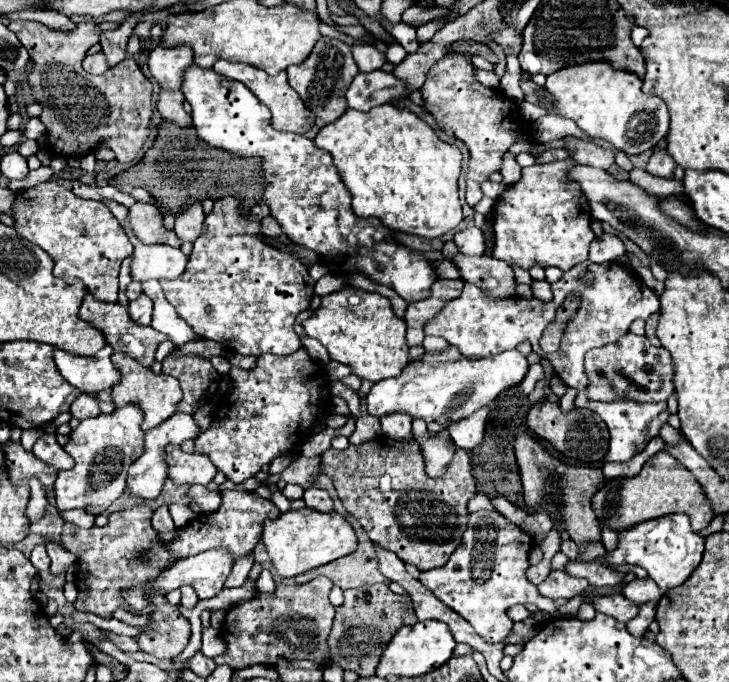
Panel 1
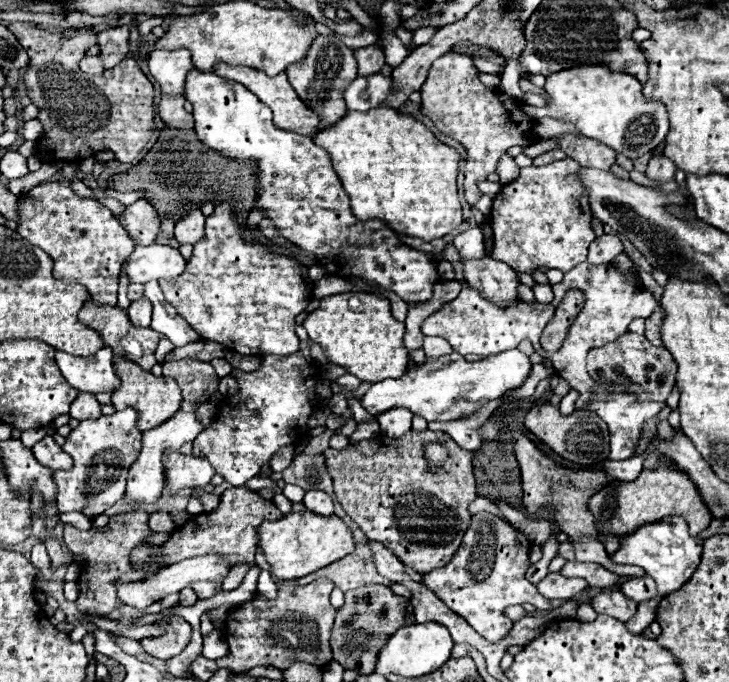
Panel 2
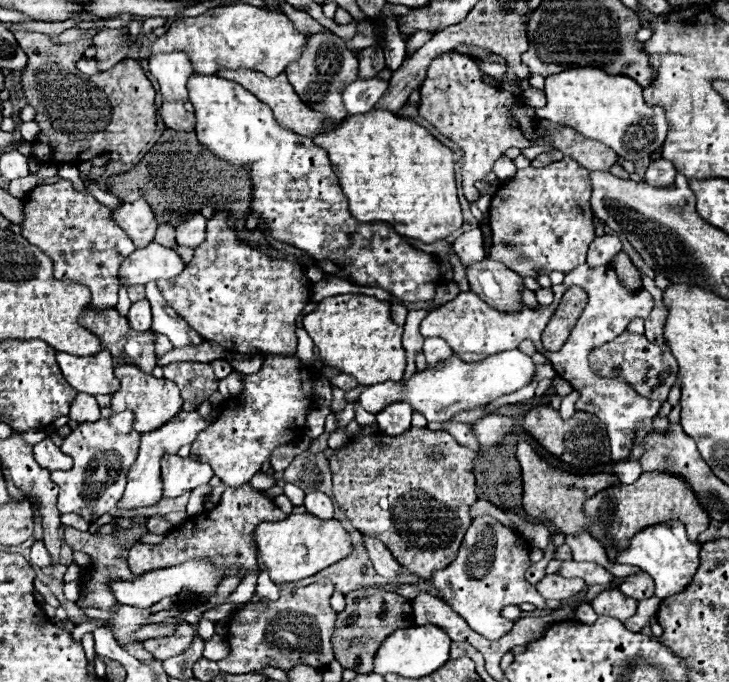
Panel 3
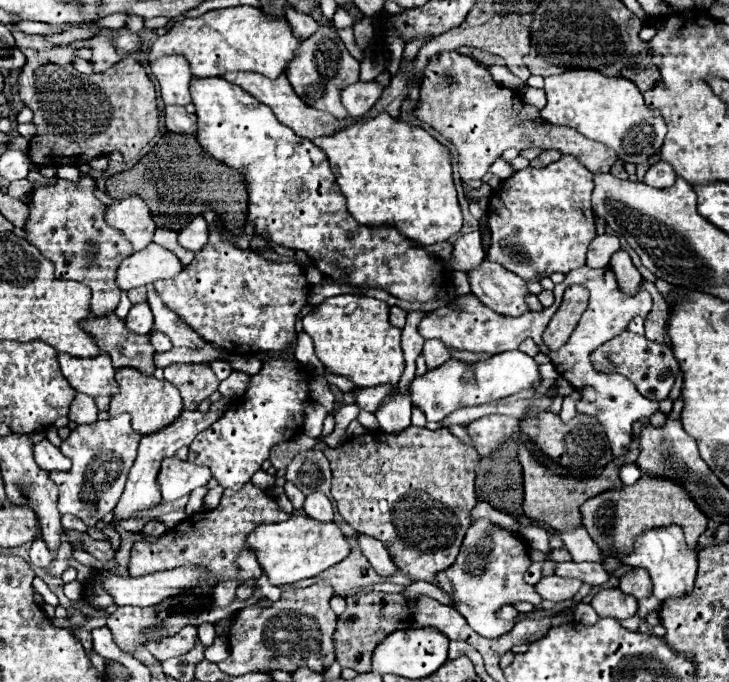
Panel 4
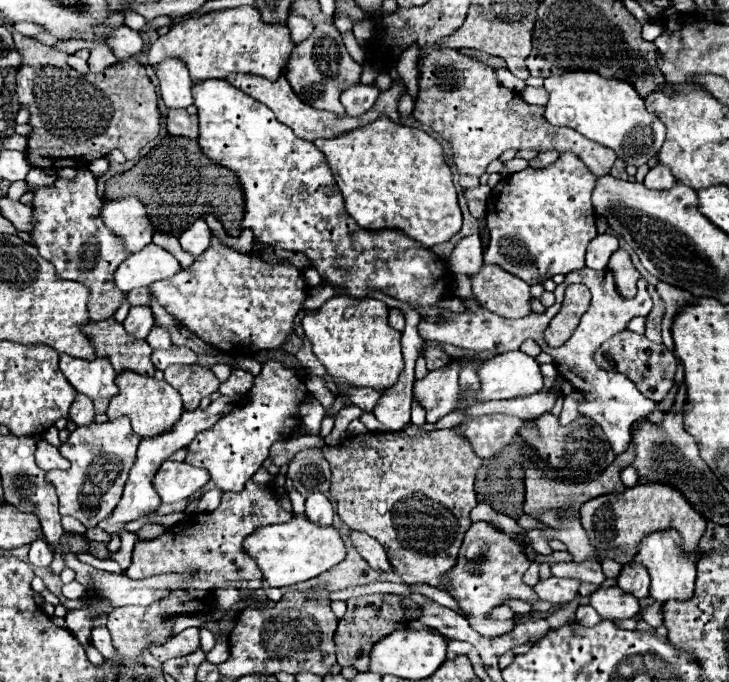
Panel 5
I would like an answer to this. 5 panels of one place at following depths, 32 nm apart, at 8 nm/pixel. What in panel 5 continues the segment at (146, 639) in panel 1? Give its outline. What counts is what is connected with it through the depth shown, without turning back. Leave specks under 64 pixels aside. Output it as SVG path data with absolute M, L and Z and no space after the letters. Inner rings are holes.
M186 628L180 634L172 636L170 640L166 640L160 646L150 646L150 652L156 660L166 662L170 658L178 658L178 656L186 656L192 654L194 650L198 650L200 646L200 638L198 638L198 628Z

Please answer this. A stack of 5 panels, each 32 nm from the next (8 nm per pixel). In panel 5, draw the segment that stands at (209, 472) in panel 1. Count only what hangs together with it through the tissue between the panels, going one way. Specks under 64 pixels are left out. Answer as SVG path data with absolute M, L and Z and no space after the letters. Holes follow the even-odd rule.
M164 460L158 474L154 476L154 486L162 502L178 502L192 496L198 488L202 488L210 480L206 468L196 468L186 462Z

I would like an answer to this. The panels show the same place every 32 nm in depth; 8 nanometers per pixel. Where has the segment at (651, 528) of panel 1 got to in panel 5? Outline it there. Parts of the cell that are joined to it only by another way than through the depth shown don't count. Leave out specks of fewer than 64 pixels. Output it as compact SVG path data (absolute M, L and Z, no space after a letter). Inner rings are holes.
M660 530L644 536L638 542L638 552L630 558L630 564L642 564L648 568L652 586L650 586L650 596L656 598L658 602L666 600L686 600L694 592L694 580L696 580L696 562L690 558L694 552L684 552L682 550L682 540L678 530Z

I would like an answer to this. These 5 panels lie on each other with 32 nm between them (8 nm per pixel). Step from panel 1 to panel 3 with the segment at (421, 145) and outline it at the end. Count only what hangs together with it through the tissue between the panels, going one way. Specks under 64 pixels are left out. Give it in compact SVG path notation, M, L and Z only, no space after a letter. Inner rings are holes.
M372 110L372 112L366 112L366 114L350 114L346 116L336 128L332 128L330 132L324 132L324 134L318 134L312 138L316 146L324 148L330 156L330 162L332 162L332 168L340 180L340 186L344 190L344 194L348 196L348 202L350 202L350 212L356 220L360 222L386 222L390 224L398 234L402 236L408 236L408 238L418 238L426 244L432 244L436 240L442 240L446 238L448 234L452 234L454 230L458 230L462 226L462 210L460 210L460 202L458 202L458 194L456 194L456 178L454 178L454 166L456 166L456 154L454 150L450 150L448 146L444 146L442 142L438 142L424 126L416 124L414 120L410 118L402 118L390 110Z

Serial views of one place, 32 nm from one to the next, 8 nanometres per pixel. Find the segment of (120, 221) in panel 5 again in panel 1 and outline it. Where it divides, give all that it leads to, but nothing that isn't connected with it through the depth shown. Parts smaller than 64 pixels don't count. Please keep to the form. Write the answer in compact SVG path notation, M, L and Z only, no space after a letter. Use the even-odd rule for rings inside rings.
M136 202L130 206L130 226L142 244L168 244L174 248L182 244L174 230L164 228L164 218L152 204Z

